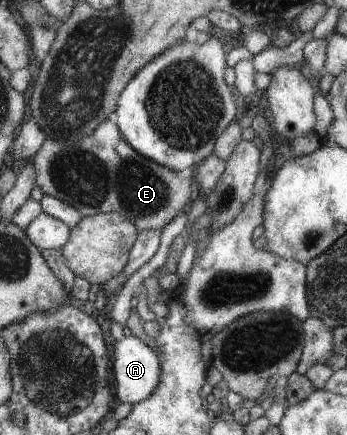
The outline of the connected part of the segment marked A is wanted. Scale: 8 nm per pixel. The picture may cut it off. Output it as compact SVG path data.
M132 336L116 340L111 348L111 356L113 360L110 365L113 370L113 382L115 382L112 387L113 397L116 397L120 403L127 402L131 405L145 400L161 380L161 364L159 364L158 354L141 340Z

